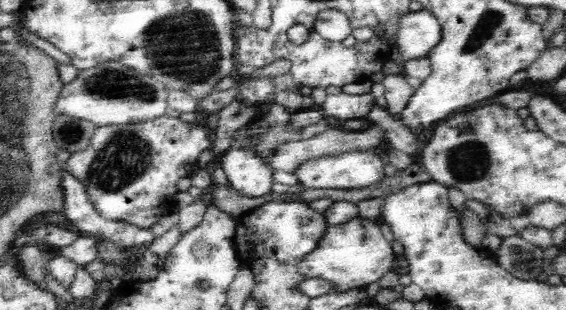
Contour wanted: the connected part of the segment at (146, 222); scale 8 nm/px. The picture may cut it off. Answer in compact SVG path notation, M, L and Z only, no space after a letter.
M166 114L153 120L100 126L94 130L89 144L83 150L71 153L62 164L62 168L73 175L73 178L81 181L82 186L89 193L95 210L105 220L123 221L139 228L150 228L163 216L177 211L175 197L178 191L178 188L175 188L177 181L200 168L197 156L212 146L215 137L215 134L209 134L201 126L184 122L179 117L169 117Z

